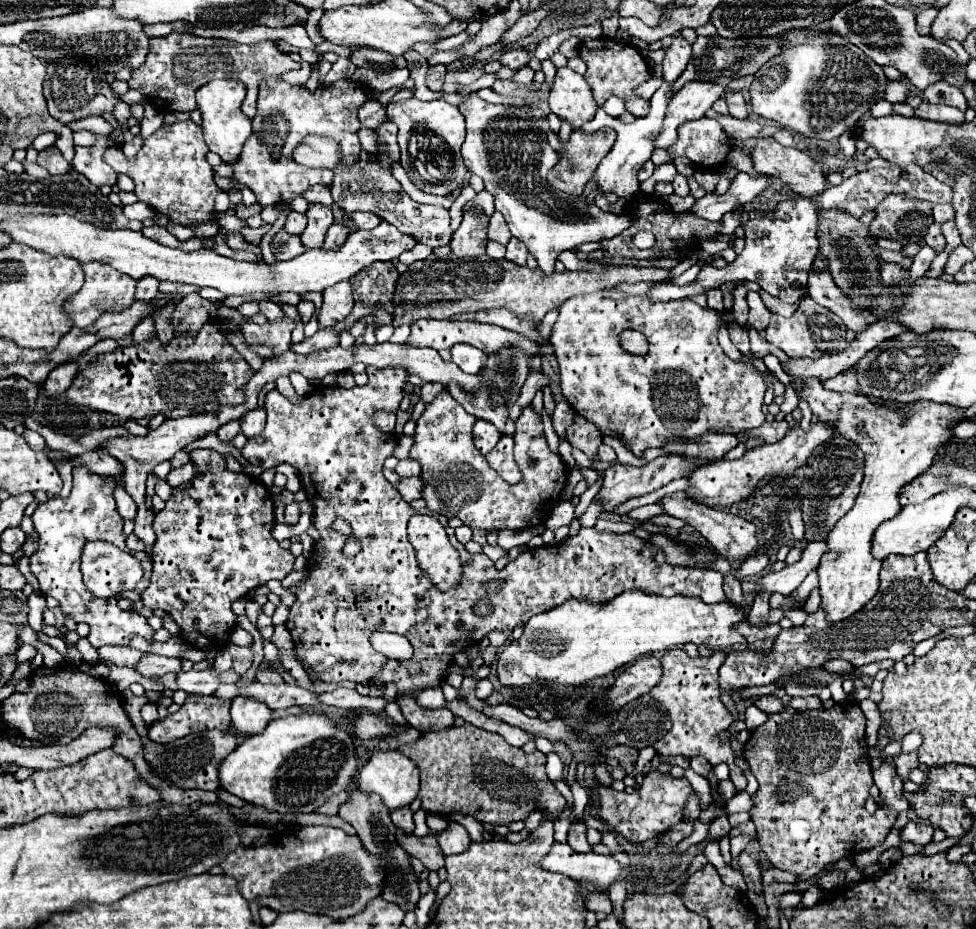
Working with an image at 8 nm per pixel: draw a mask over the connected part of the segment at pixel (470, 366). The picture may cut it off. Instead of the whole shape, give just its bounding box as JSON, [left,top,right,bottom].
[451,344,487,374]

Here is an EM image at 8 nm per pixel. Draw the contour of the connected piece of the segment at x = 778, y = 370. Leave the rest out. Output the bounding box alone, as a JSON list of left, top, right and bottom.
[763,356,789,386]

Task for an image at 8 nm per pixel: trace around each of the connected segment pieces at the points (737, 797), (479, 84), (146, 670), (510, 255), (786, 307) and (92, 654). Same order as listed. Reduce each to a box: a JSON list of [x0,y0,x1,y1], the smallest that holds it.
[[726,791,753,813],[457,73,496,96],[137,654,181,678],[507,238,527,266],[759,289,795,317],[77,638,99,666]]

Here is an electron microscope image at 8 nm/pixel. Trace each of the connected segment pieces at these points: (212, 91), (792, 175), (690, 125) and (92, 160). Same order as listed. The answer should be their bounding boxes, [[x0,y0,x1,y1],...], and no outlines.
[[197,80,251,162],[751,136,829,196],[667,118,729,170],[73,136,117,186]]

